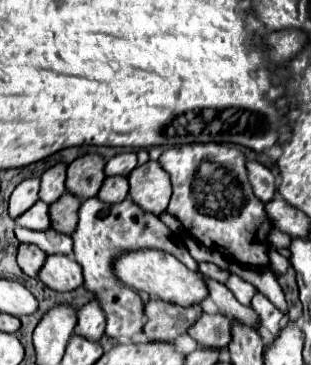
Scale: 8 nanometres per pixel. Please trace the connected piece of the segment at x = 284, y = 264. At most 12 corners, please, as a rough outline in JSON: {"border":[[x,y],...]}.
{"border":[[270,249],[268,267],[276,277],[284,275],[290,261]]}

